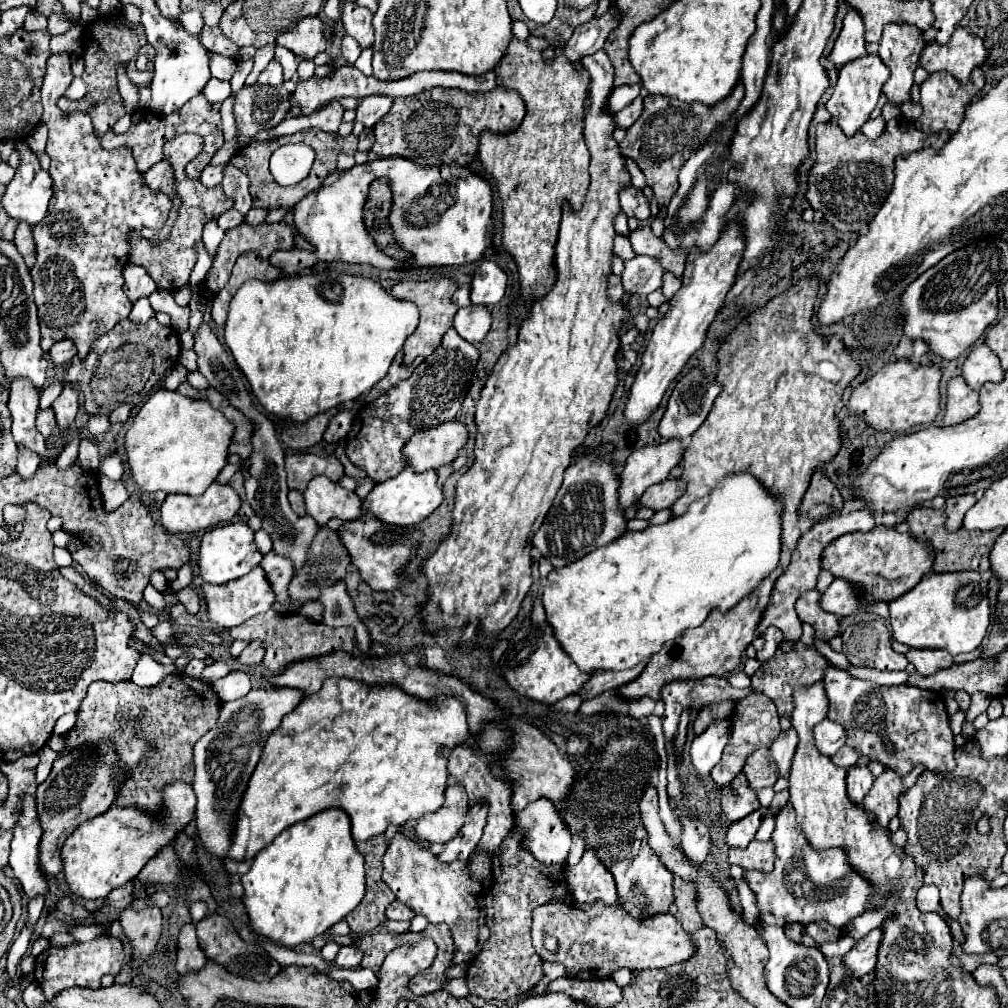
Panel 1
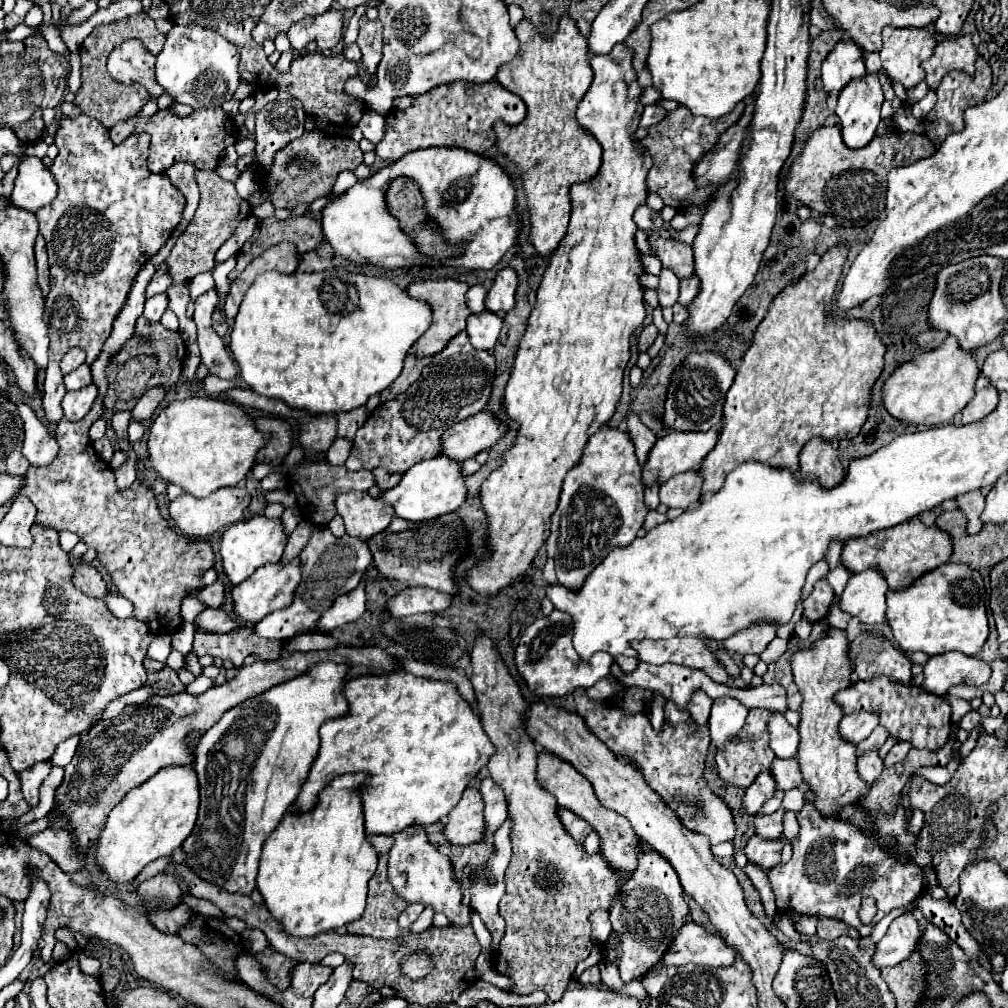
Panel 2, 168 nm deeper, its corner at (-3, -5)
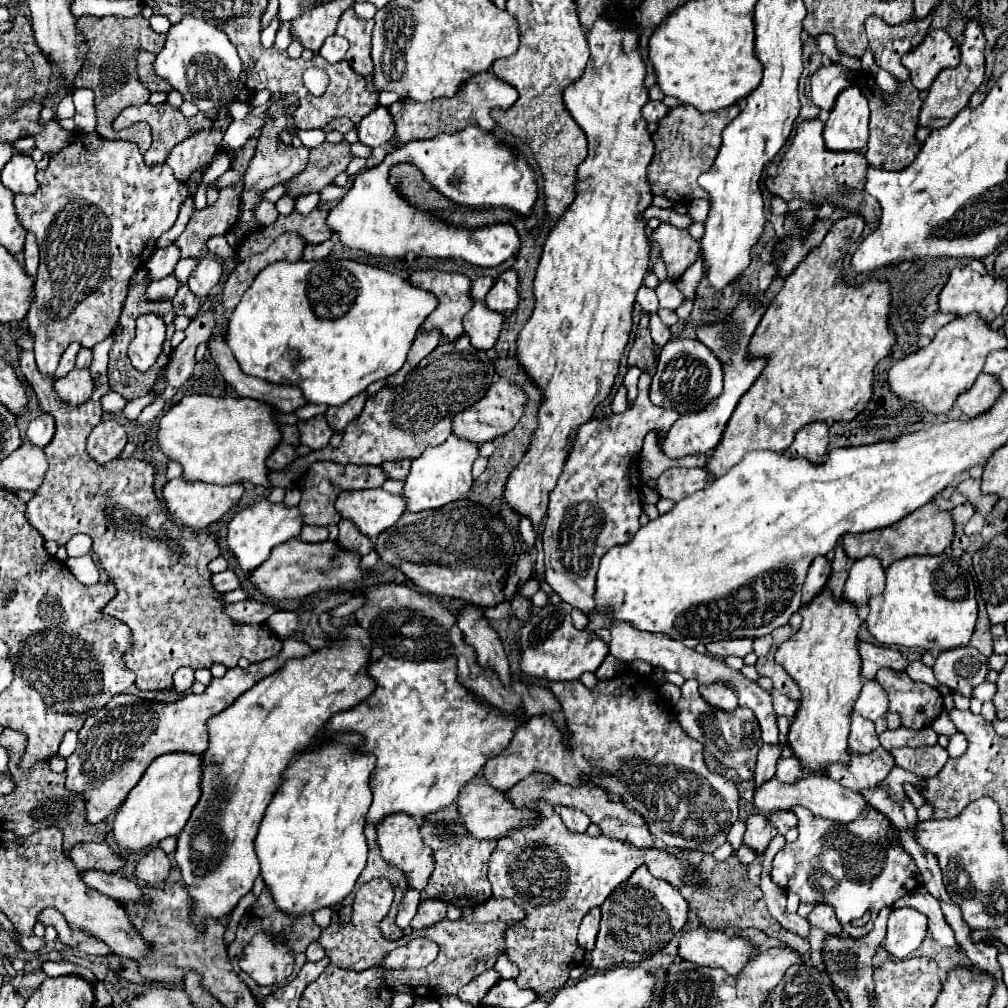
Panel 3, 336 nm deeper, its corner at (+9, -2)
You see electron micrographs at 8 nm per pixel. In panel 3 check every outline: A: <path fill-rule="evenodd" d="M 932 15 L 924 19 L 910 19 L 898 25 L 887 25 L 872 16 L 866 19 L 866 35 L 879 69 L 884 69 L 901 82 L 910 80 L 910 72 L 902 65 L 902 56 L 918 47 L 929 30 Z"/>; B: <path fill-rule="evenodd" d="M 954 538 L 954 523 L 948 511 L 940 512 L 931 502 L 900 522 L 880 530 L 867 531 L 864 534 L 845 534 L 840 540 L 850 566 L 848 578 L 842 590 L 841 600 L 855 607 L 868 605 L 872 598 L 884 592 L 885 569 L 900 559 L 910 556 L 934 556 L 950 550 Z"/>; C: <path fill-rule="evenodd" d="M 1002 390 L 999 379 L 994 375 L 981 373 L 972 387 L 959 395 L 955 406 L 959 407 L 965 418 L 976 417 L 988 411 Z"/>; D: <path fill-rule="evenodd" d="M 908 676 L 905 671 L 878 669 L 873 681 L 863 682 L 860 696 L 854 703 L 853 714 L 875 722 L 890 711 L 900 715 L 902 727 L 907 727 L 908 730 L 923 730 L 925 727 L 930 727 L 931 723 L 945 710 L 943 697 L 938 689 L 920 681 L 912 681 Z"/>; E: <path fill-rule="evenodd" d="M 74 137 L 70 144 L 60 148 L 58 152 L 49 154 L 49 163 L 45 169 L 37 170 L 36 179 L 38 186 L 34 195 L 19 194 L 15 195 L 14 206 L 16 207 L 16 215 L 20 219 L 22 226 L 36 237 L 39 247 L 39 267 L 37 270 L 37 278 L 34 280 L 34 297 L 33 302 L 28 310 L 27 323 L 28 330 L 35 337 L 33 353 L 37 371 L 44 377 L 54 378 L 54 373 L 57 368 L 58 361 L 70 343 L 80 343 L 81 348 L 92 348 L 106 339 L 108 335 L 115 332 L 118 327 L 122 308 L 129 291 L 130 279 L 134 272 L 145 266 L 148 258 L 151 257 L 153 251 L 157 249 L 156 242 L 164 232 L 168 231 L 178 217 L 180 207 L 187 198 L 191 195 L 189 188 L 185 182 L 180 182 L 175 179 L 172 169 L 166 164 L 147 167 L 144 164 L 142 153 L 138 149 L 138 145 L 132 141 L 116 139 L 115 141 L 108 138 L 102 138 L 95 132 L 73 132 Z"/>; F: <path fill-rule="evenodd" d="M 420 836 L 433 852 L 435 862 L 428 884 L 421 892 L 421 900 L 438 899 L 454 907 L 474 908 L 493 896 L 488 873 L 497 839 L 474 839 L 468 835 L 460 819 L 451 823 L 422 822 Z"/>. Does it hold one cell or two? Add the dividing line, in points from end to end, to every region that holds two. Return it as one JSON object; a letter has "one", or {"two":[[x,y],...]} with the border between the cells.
{"A":"one","B":{"two":[[851,562],[854,559],[871,554],[879,561],[884,570]]},"C":"one","D":{"two":[[873,679],[880,685],[888,699],[887,710]]},"E":"one","F":"one"}

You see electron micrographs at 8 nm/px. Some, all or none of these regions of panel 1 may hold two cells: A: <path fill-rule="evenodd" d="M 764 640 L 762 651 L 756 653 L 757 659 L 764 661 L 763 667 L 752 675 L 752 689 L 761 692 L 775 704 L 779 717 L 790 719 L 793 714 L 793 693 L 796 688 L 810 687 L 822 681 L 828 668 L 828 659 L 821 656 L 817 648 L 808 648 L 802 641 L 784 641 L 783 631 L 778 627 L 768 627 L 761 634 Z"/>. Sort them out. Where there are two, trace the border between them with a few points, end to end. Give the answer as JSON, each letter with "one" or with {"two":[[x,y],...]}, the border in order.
{"A":{"two":[[783,639],[776,647],[772,656],[764,662]]}}

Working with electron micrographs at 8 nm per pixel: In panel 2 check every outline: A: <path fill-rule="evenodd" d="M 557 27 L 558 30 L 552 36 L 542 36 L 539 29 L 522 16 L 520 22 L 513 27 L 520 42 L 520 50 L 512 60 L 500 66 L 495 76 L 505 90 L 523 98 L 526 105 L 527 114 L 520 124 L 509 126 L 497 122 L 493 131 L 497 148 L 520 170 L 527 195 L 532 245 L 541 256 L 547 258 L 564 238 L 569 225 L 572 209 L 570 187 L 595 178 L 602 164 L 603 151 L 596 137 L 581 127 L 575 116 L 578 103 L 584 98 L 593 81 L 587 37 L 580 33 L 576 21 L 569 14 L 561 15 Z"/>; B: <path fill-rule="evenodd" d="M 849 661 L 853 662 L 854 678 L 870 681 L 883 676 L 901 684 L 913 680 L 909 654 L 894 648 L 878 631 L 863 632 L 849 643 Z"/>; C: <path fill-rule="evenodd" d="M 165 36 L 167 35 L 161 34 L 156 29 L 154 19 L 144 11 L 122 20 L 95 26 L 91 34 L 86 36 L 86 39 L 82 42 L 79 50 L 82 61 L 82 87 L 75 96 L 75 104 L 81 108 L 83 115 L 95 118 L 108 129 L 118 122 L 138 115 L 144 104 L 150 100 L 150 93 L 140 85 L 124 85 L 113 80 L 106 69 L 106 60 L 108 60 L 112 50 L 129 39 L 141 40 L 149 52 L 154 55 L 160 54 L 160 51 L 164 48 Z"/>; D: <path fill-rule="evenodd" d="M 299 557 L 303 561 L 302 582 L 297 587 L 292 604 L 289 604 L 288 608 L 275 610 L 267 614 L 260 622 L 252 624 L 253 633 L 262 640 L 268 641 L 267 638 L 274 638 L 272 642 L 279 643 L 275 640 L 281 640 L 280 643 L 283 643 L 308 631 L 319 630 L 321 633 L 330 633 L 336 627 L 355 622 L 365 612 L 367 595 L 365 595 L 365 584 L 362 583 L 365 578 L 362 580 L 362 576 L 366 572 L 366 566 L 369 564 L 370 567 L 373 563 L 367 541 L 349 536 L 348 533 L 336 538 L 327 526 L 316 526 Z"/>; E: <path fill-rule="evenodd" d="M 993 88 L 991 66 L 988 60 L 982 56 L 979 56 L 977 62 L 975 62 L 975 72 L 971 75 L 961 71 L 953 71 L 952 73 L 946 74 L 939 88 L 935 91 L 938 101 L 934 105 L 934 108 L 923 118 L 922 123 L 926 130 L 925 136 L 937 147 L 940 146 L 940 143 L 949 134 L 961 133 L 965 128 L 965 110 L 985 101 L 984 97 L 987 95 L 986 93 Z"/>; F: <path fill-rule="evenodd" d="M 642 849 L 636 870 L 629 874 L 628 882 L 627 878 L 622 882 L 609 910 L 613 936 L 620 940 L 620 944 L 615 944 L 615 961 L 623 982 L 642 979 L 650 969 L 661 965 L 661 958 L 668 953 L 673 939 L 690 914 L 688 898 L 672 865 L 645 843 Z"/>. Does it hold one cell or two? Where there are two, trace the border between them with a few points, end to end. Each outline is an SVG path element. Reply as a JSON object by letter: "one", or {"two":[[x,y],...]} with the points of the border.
{"A":"one","B":"one","C":"one","D":{"two":[[362,583],[341,595],[321,615],[316,625],[317,629]]},"E":"one","F":"one"}

